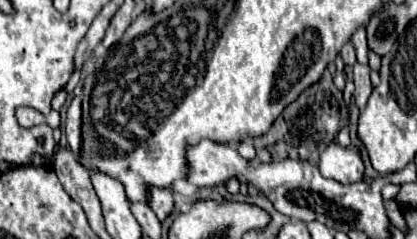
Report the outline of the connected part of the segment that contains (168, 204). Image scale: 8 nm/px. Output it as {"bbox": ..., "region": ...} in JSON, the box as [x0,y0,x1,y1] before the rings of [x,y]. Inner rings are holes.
{"bbox":[151,189,173,221],"region":[[[151,189],[151,209],[155,211],[155,215],[165,221],[169,217],[169,213],[173,211],[173,193],[167,189]]]}

